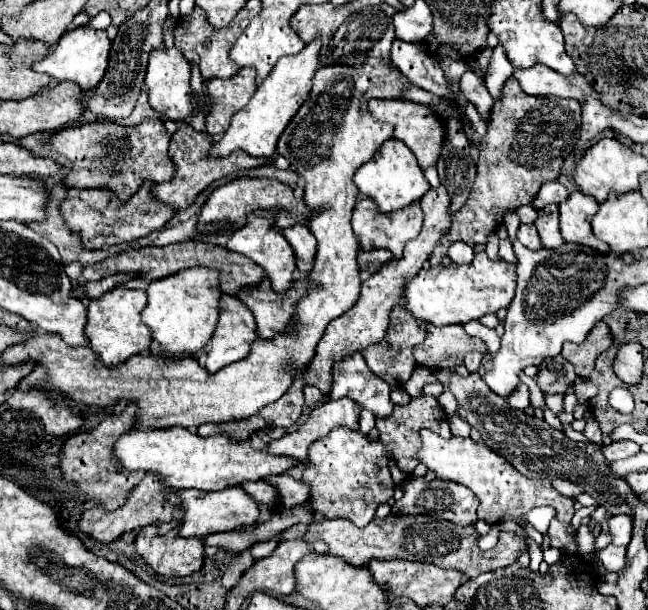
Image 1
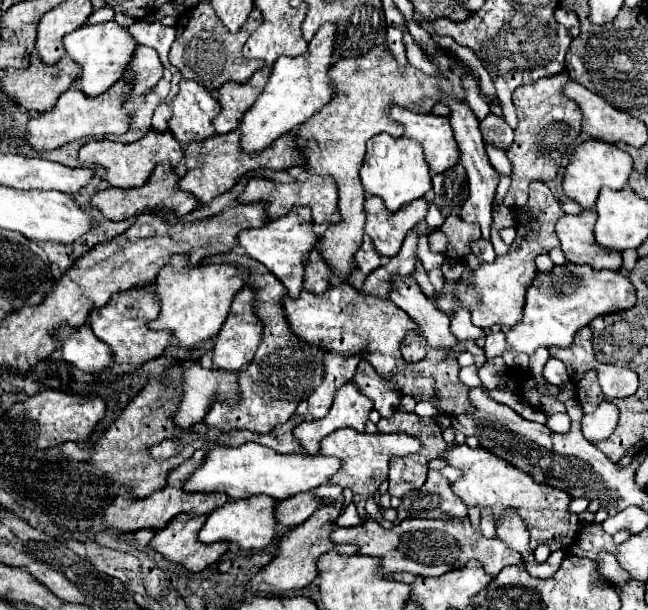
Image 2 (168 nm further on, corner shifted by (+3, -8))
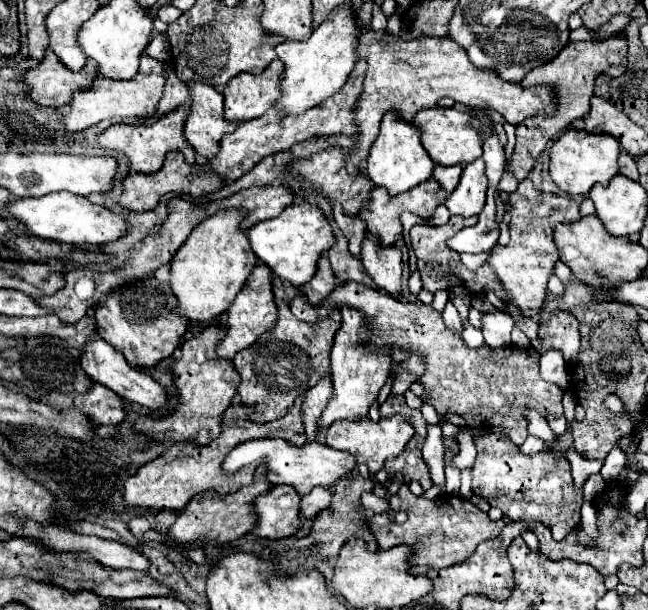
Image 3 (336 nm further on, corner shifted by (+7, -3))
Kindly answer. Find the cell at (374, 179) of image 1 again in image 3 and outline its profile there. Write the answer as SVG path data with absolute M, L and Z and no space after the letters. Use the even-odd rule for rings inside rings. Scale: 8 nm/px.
M387 111L381 121L381 133L375 139L367 159L367 177L373 181L373 185L385 187L389 195L395 197L427 181L431 177L433 167L435 163L431 161L431 157L427 155L419 141L419 131L413 125L401 121L393 111Z

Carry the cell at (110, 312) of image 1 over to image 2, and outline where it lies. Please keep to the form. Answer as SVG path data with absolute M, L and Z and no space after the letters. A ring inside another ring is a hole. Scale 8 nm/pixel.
M135 288L135 290L125 290L119 294L113 294L107 306L95 308L89 314L89 324L99 340L111 346L113 350L113 360L117 364L135 364L141 366L157 356L163 354L163 350L171 344L171 334L169 332L155 332L147 324L159 316L159 298L153 290L149 288Z

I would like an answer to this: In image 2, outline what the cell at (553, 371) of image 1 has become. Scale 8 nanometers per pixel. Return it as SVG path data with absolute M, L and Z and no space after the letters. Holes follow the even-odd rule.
M549 358L547 360L547 364L543 368L543 376L545 376L547 382L551 382L555 386L571 386L573 388L573 382L569 380L563 362L557 360L557 358Z

